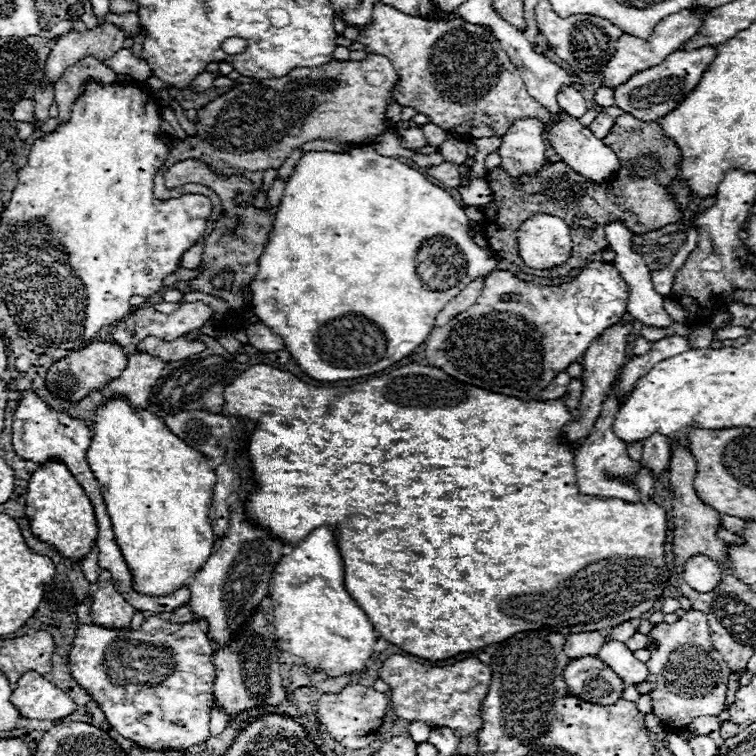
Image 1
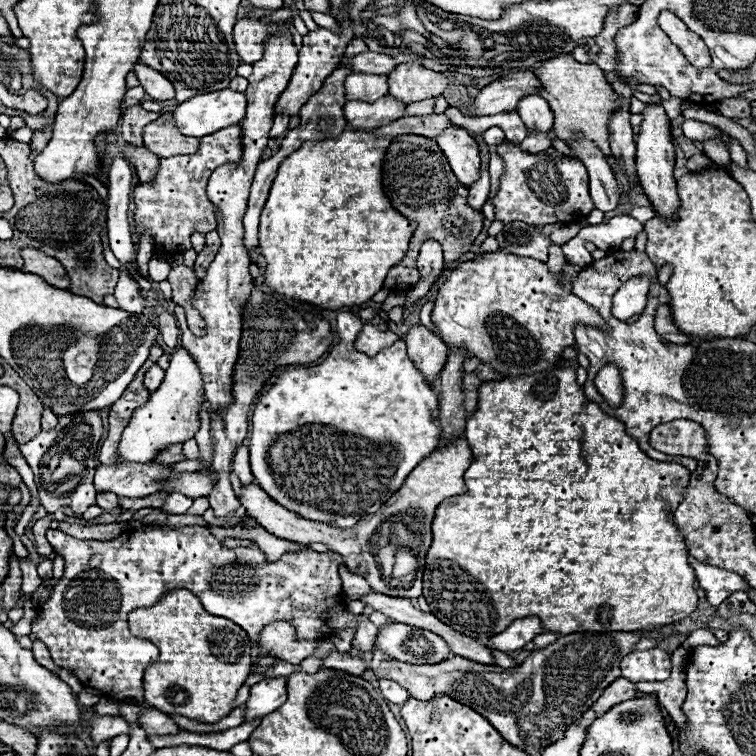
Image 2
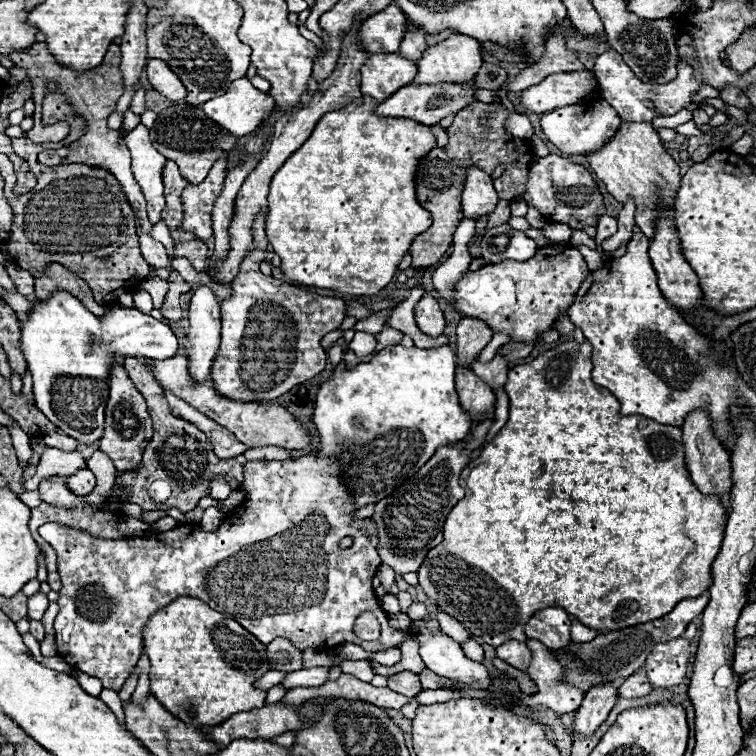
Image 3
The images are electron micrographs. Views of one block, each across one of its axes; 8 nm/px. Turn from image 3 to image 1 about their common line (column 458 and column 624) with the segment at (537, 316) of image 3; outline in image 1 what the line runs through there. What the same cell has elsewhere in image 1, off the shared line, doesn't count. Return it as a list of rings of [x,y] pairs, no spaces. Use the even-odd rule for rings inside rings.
[[[590,262],[570,282],[558,286],[524,282],[508,270],[496,270],[486,276],[484,290],[474,306],[430,332],[428,340],[424,342],[424,356],[430,366],[440,368],[466,384],[520,400],[534,400],[538,398],[540,390],[544,390],[556,378],[556,374],[566,370],[574,360],[582,358],[592,340],[622,320],[622,314],[628,306],[628,296],[628,284],[620,278],[620,272],[612,264],[604,262]],[[502,294],[516,294],[516,300],[500,300]]]

